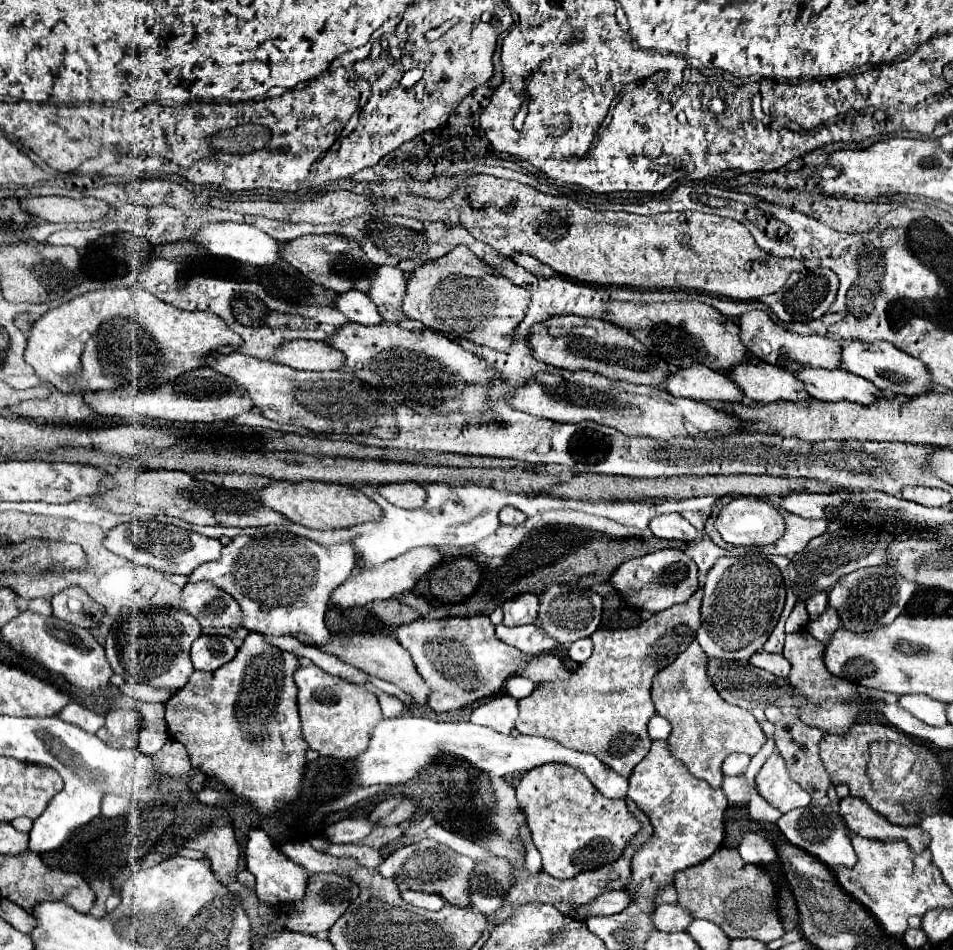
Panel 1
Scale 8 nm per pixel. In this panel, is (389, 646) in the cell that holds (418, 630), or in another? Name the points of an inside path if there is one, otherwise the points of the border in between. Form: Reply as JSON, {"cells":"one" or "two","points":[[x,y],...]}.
{"cells":"two","points":[[392,633],[395,639],[411,654],[416,670],[423,678],[428,690],[430,690],[427,707]]}

